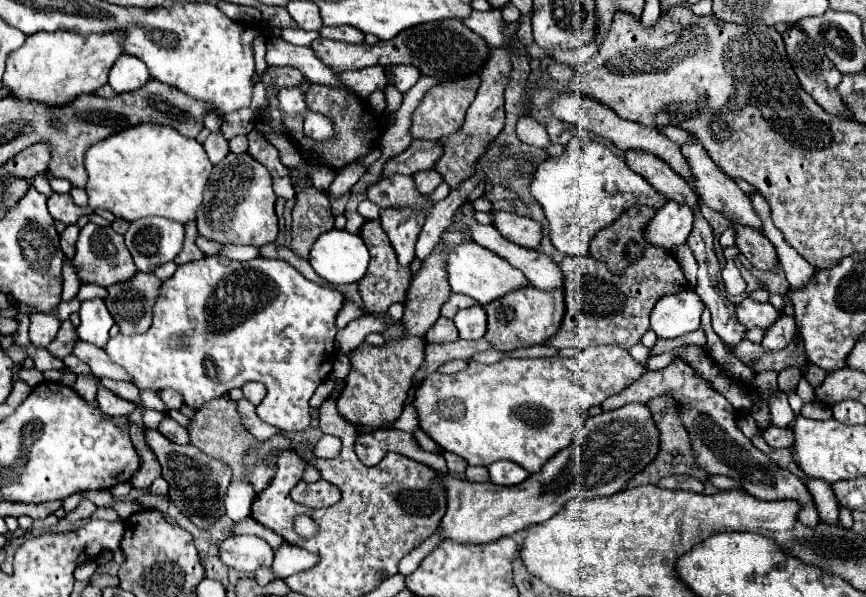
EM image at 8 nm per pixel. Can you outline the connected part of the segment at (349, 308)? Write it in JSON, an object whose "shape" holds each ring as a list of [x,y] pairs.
{"shape":[[[346,301],[346,303],[342,305],[342,309],[340,309],[340,313],[338,313],[336,325],[338,325],[338,329],[344,329],[352,319],[358,319],[358,317],[362,317],[362,315],[364,315],[364,309],[360,309],[360,305]]]}

